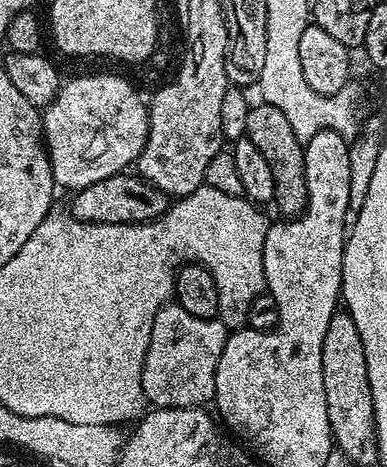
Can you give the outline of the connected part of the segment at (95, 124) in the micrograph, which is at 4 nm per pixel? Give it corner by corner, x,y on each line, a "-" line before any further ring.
80,75
77,79
72,79
61,86
60,92
54,97
54,101
42,111
42,126
44,128
44,145
48,149
48,160
50,161
50,169
52,176
56,182
57,188
68,190
68,193
80,191
86,185
94,185
94,181
102,181
111,175
118,175
127,172
129,168
135,164
140,158
142,149
146,145
146,137
148,136
148,107
140,100
140,95
127,83
124,79
119,79
116,75

